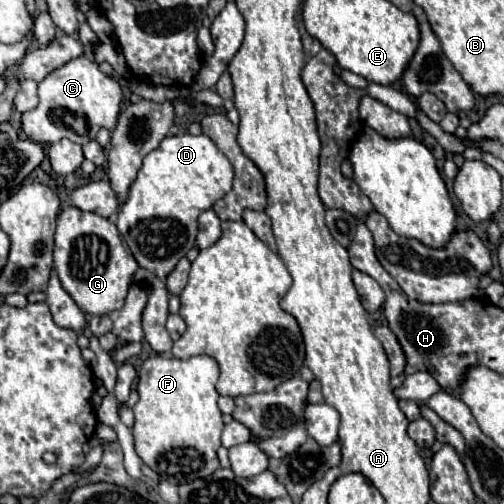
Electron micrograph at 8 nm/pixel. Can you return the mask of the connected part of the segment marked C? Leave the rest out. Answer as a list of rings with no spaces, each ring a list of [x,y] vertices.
[[[81,55],[51,71],[39,83],[39,105],[21,115],[21,127],[31,141],[41,145],[51,145],[65,137],[85,145],[87,139],[95,139],[101,127],[111,131],[117,125],[121,97],[123,93],[117,79],[107,77],[95,61]]]

